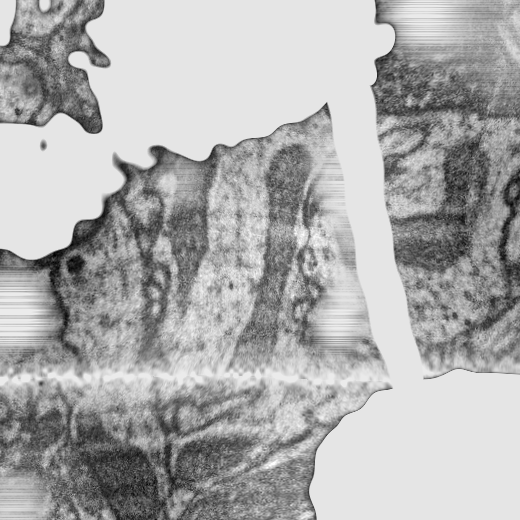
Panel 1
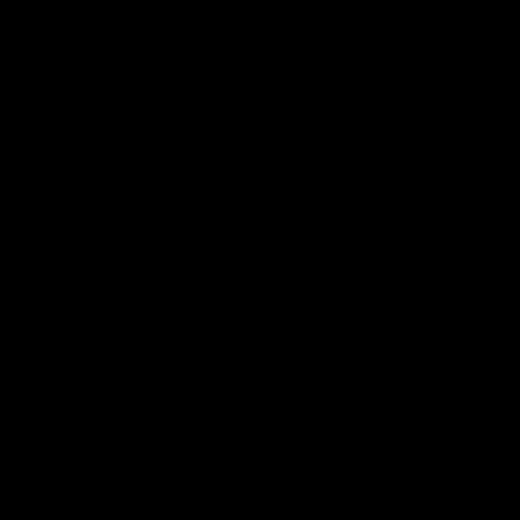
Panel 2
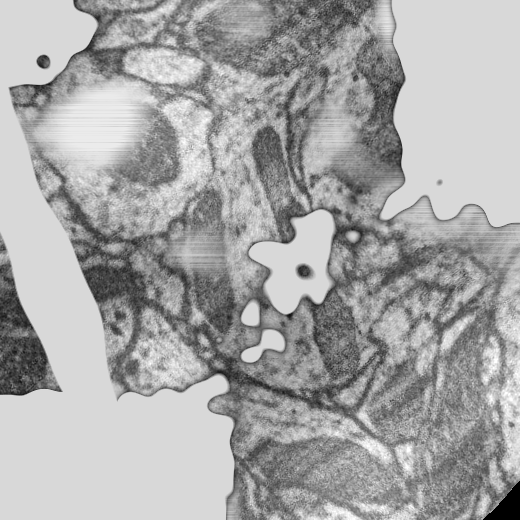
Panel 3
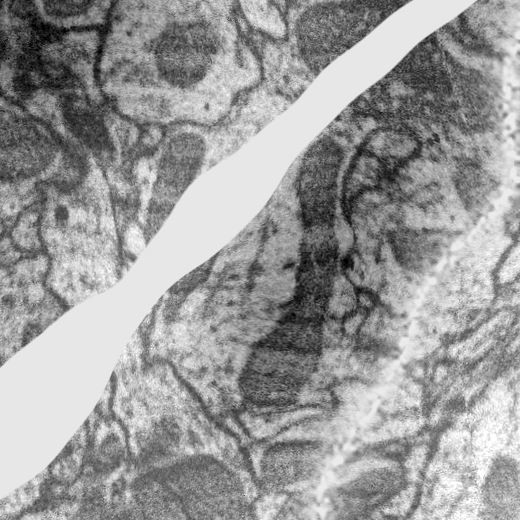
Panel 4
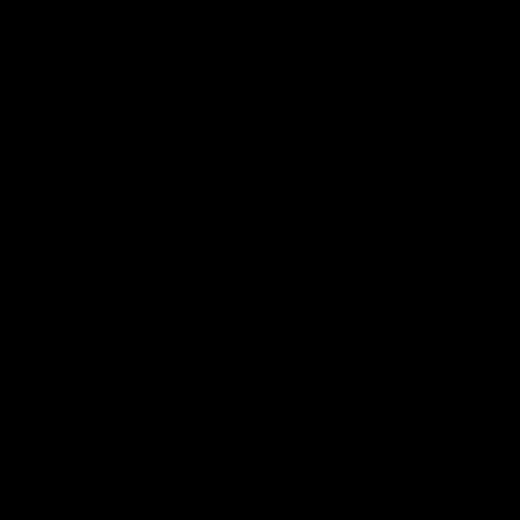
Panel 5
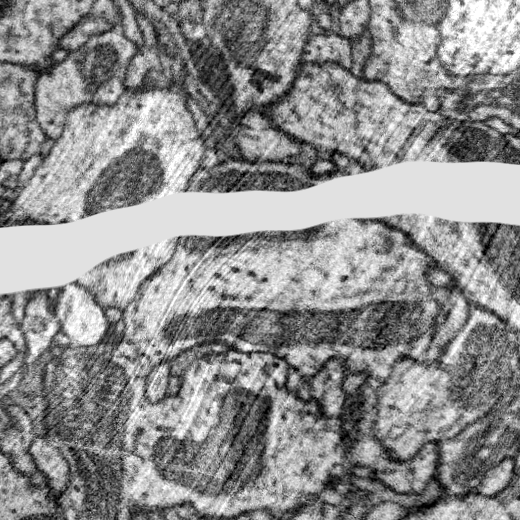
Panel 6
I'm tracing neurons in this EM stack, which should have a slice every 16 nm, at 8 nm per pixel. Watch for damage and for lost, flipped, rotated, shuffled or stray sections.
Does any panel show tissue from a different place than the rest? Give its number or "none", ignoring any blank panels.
none

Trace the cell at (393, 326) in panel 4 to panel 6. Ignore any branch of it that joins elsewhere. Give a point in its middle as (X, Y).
(326, 387)

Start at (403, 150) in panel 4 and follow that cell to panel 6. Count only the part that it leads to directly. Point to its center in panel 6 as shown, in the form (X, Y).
(157, 384)

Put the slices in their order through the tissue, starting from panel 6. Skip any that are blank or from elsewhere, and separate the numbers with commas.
6, 3, 1, 4

